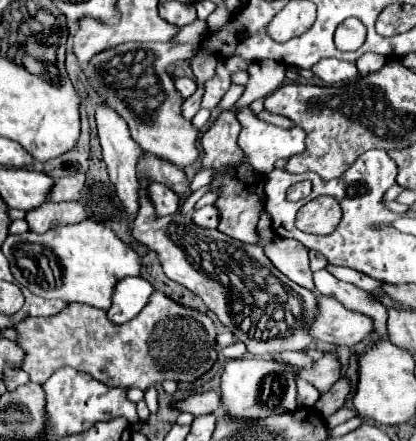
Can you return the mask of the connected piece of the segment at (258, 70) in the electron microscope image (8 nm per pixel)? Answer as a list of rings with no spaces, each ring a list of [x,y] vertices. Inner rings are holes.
[[[261,61],[249,65],[247,73],[249,73],[249,83],[245,85],[245,93],[237,101],[235,109],[241,109],[253,103],[255,99],[267,97],[269,93],[279,89],[279,85],[283,85],[285,79],[285,65],[277,61]]]

